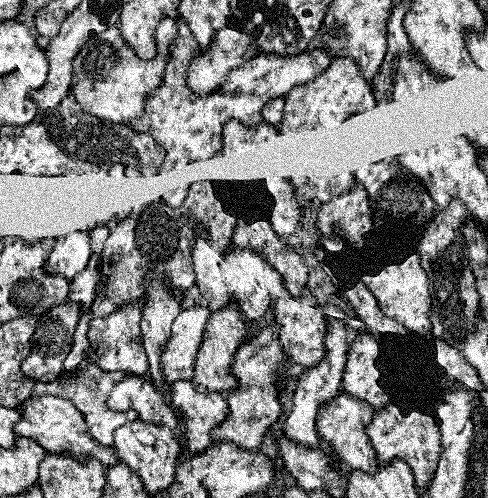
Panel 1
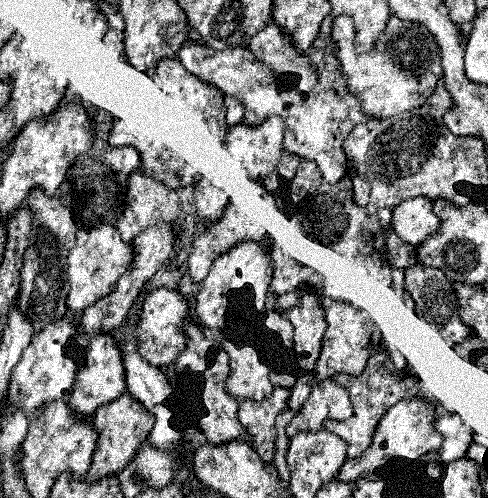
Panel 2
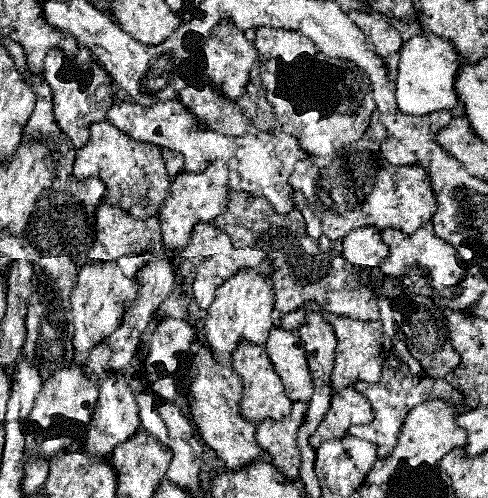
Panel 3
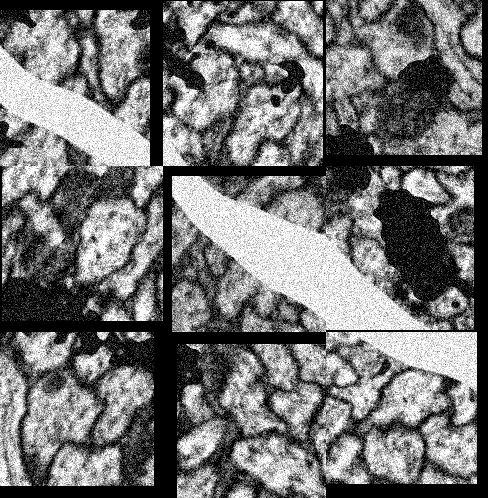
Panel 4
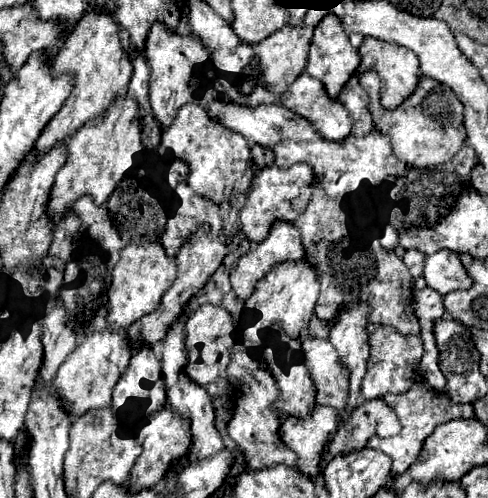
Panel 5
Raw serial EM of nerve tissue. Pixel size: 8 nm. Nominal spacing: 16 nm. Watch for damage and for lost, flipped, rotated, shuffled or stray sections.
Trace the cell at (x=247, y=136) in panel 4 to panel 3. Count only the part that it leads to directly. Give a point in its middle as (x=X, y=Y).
(x=194, y=198)

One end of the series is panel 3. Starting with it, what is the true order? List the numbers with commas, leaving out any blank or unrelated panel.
3, 2, 1, 5, 4

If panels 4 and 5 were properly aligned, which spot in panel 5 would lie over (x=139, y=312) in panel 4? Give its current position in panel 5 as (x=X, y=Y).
(x=168, y=356)

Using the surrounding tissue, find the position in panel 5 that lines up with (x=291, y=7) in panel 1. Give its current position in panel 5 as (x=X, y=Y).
(x=245, y=56)

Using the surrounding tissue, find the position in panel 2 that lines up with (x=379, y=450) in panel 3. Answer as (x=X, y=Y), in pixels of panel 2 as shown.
(x=351, y=449)

